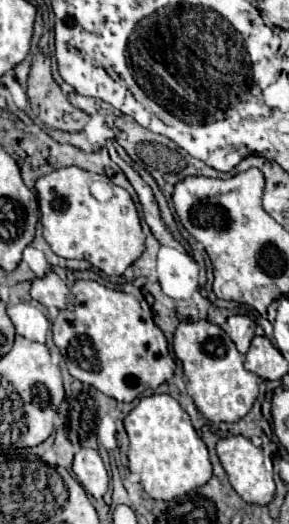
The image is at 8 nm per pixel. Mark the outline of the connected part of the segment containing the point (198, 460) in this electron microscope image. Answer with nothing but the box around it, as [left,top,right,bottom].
[125,395,211,501]

